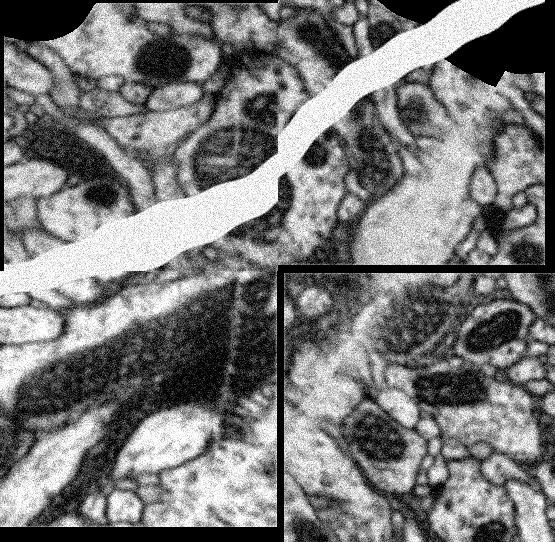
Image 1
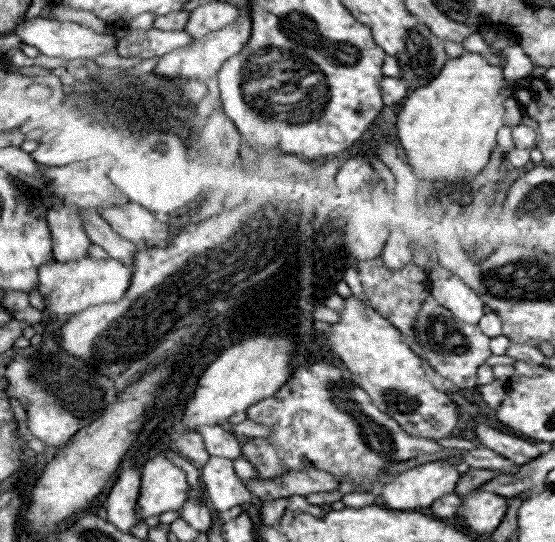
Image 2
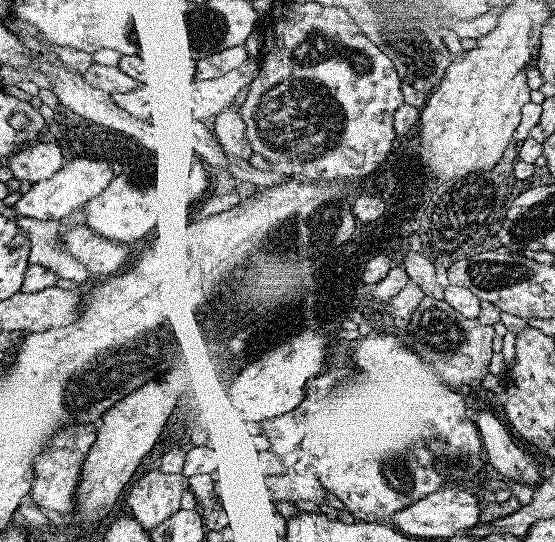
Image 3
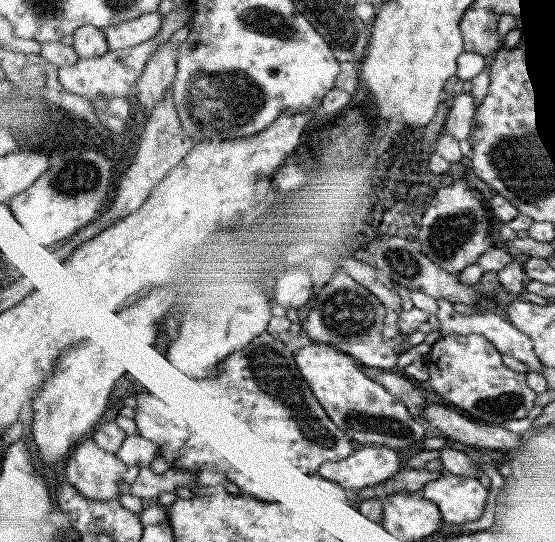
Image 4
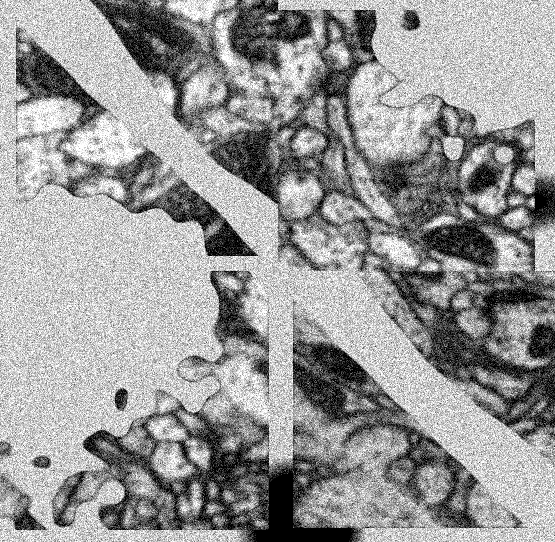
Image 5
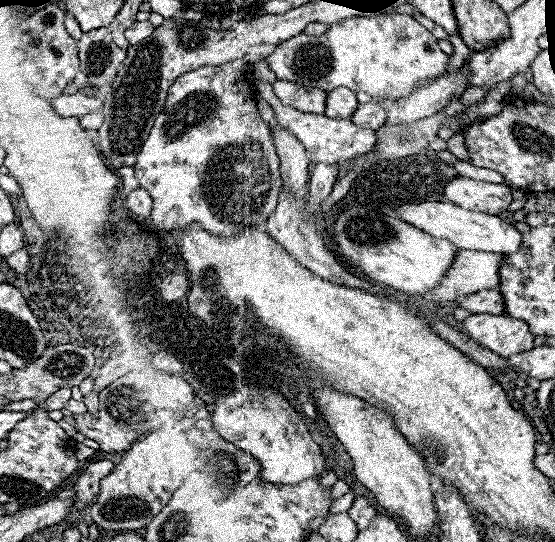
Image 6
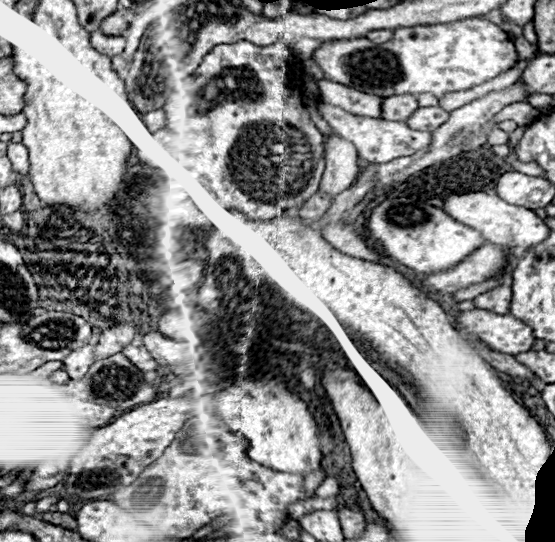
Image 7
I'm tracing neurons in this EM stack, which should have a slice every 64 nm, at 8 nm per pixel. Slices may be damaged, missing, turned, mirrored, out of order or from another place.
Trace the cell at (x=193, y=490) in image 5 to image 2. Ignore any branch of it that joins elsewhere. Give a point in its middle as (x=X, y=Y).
(x=239, y=534)

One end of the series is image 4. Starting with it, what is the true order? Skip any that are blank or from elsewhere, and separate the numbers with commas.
4, 6, 7, 3, 1, 2, 5

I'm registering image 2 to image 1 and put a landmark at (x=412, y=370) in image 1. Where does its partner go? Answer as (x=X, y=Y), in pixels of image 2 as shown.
(x=470, y=260)

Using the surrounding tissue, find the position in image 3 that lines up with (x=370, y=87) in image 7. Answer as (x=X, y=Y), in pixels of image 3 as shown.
(x=205, y=51)

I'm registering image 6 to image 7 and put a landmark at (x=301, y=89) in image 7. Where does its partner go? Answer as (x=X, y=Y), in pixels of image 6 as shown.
(x=256, y=96)

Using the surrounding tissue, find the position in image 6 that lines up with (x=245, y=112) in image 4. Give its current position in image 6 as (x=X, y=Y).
(x=221, y=200)

